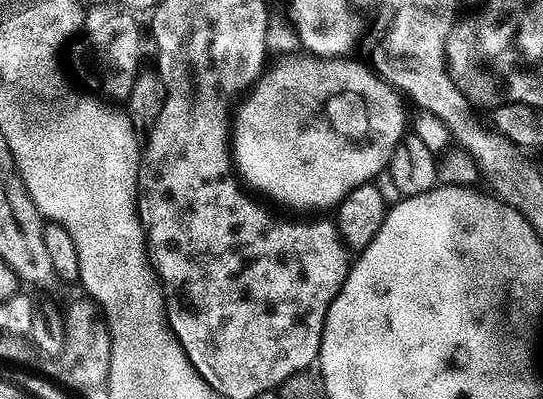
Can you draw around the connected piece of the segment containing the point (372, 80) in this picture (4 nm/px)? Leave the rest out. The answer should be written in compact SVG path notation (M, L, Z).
M285 53L282 56L282 59L277 59L274 63L272 60L266 66L248 94L236 104L235 114L231 119L231 158L236 174L243 180L246 188L254 187L255 190L262 191L267 198L274 199L285 207L294 207L297 211L321 211L324 207L336 208L337 204L343 201L343 197L347 197L347 193L359 189L364 183L373 183L376 175L380 171L382 174L388 168L389 158L395 145L407 134L407 115L405 119L405 109L401 105L402 98L393 84L385 82L368 62L356 63L356 58L353 57L330 57L310 53Z

